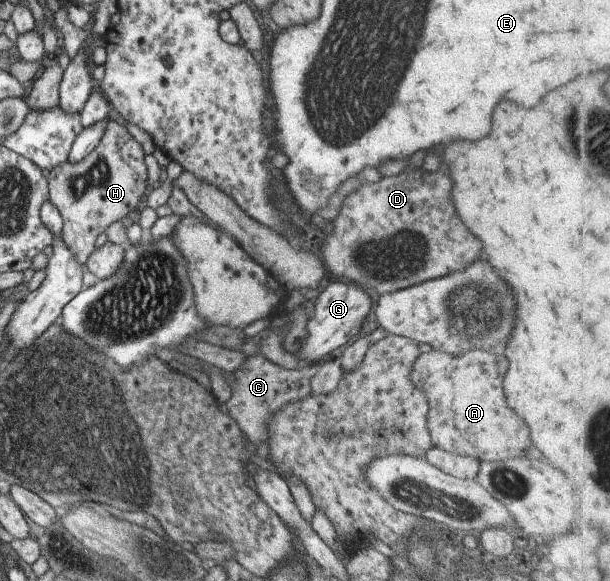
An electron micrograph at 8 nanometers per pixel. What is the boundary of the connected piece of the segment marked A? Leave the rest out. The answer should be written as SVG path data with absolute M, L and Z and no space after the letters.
M476 348L459 356L433 350L421 354L412 368L412 381L427 395L427 430L434 445L444 451L471 455L481 461L519 457L531 445L527 423L507 405L503 377L507 359Z

